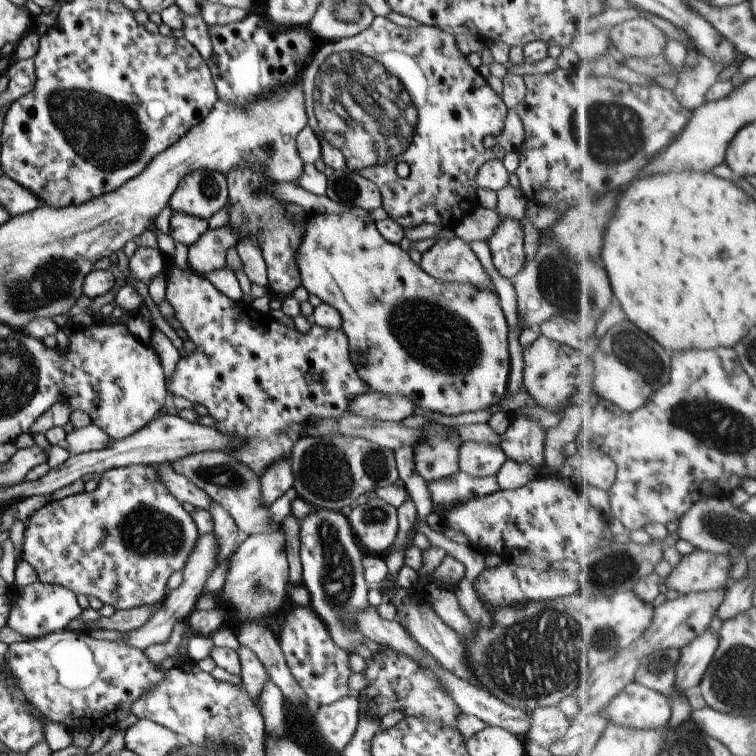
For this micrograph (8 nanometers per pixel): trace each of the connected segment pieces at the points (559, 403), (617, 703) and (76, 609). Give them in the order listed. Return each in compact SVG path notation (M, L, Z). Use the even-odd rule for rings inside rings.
M540 334L536 340L523 348L523 389L526 394L540 406L550 412L563 415L566 408L570 408L579 400L585 400L584 394L577 386L578 378L570 376L570 364L566 360L560 342L556 342L546 335Z
M632 683L607 708L612 724L637 729L668 726L672 720L672 699L642 683Z
M38 581L26 586L14 584L11 590L16 596L16 606L10 608L7 626L26 638L36 638L54 631L63 631L64 626L70 620L74 620L76 616L80 616L83 611L74 592L70 592L68 588L62 588L62 586Z

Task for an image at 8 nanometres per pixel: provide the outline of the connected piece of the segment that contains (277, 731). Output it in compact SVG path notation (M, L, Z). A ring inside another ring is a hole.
M268 677L266 686L261 690L260 702L262 702L262 706L259 706L259 709L262 720L264 720L265 734L272 738L282 738L284 736L284 699L282 691L270 680L270 677Z

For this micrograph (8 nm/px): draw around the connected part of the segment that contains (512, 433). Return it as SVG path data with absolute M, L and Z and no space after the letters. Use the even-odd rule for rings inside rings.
M513 416L516 417L514 422L500 436L499 447L511 461L543 468L546 431L540 426L540 421Z

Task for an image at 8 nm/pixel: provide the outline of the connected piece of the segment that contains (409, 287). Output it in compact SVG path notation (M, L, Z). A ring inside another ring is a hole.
M313 213L306 221L302 242L296 250L301 285L322 303L331 304L342 317L349 352L362 352L364 364L352 371L372 391L400 395L422 410L458 416L496 406L506 396L510 376L508 322L496 292L470 284L442 282L410 259L410 255L384 240L368 215Z

